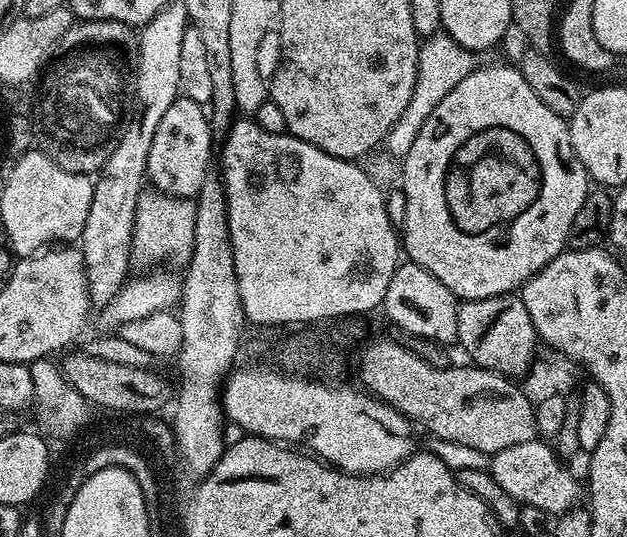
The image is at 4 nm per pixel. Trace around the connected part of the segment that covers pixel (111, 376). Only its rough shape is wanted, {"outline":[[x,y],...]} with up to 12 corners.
{"outline":[[86,352],[62,375],[92,407],[154,415],[173,390],[154,369]]}

